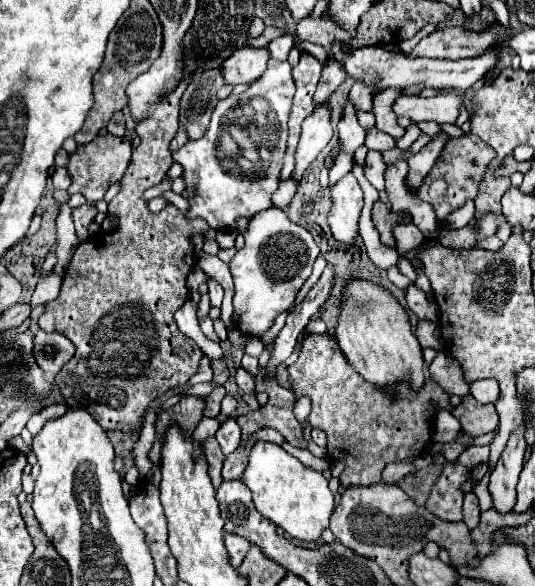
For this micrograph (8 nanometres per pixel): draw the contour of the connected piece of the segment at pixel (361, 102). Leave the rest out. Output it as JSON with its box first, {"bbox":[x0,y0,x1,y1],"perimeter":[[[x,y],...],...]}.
{"bbox":[349,82,377,110],"perimeter":[[[355,82],[351,86],[349,98],[355,102],[355,108],[359,108],[359,110],[371,110],[371,98],[373,98],[375,92],[377,92],[375,86],[365,86],[363,82]]]}

